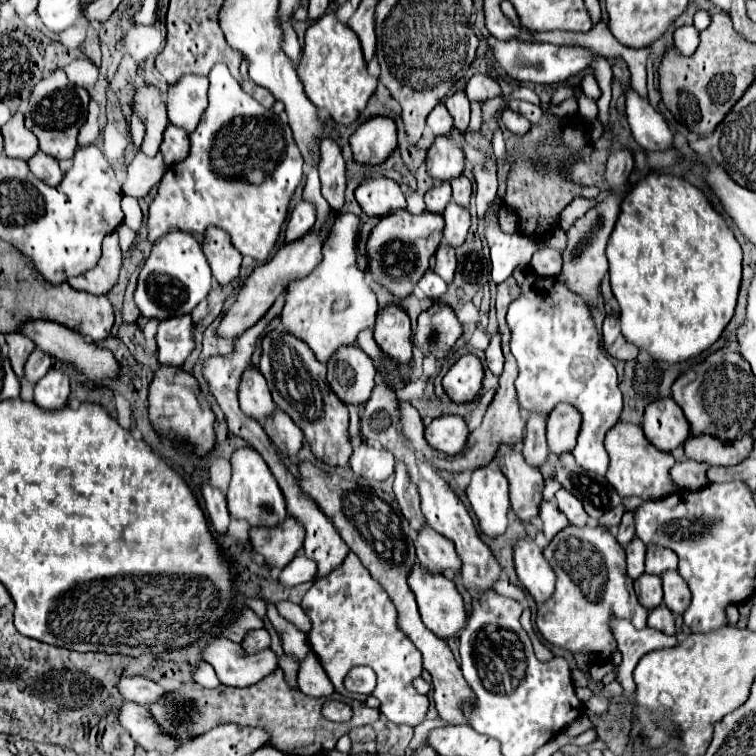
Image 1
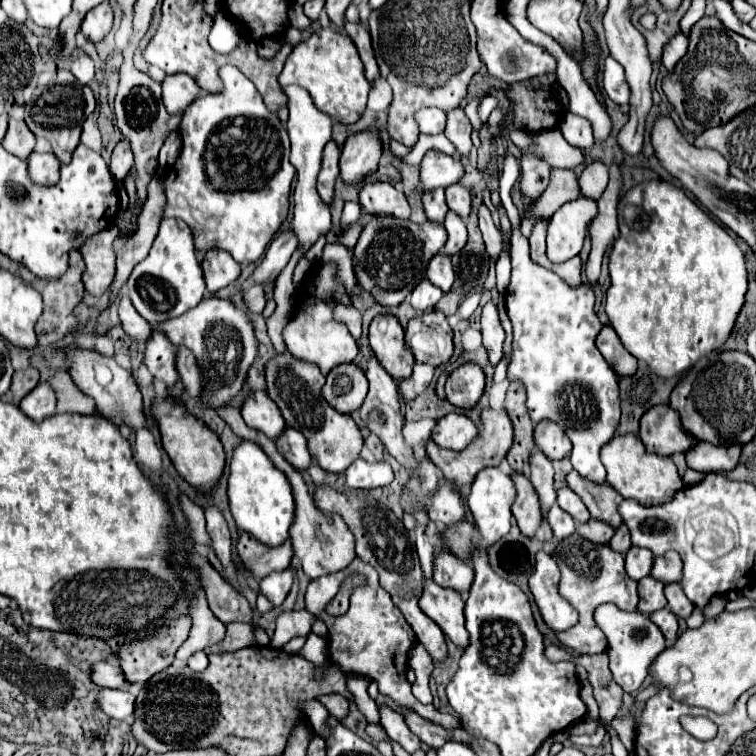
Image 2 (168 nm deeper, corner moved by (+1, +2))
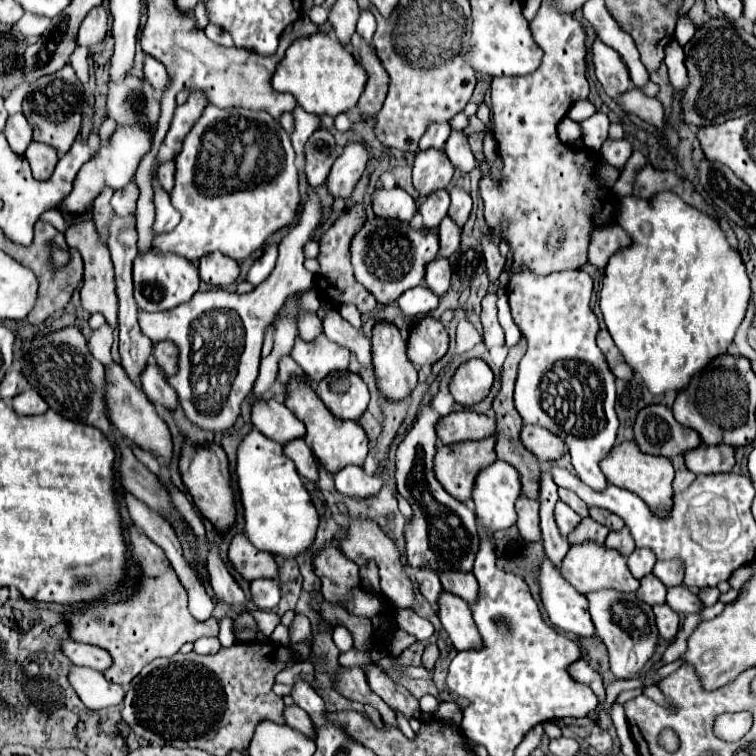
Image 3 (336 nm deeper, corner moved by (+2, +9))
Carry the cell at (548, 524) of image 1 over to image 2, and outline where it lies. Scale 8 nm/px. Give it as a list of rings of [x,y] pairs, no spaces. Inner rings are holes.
[[[557,503],[547,511],[547,521],[549,521],[551,529],[553,529],[555,539],[559,539],[559,541],[563,541],[565,537],[569,537],[569,535],[575,533],[575,521],[573,521],[573,517],[569,513],[565,513]]]

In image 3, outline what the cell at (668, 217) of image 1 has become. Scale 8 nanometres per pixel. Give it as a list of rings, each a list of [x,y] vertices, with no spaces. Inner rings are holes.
[[[660,192],[652,200],[640,200],[634,196],[620,198],[616,222],[626,228],[632,244],[620,248],[606,264],[600,290],[604,322],[628,366],[640,374],[654,396],[680,392],[712,358],[728,352],[750,298],[746,268],[740,254],[728,246],[718,222],[682,202],[674,192]],[[644,222],[650,224],[650,232],[646,234],[642,232]]]

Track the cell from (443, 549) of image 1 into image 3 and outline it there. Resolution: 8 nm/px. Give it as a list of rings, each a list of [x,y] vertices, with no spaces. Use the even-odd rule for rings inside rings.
[[[444,572],[440,576],[440,582],[442,582],[446,592],[452,592],[452,594],[460,596],[468,604],[476,602],[478,582],[476,582],[474,574],[470,574],[470,572],[468,574],[466,572]]]

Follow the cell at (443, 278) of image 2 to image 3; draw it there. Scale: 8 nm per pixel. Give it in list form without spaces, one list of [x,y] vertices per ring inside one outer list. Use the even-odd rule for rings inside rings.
[[[436,258],[428,264],[426,268],[426,286],[436,292],[436,296],[446,294],[446,290],[450,288],[450,264],[446,258]]]

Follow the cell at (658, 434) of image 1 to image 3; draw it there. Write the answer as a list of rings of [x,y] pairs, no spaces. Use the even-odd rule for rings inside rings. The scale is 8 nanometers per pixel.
[[[652,404],[638,412],[634,422],[634,442],[644,454],[672,458],[702,444],[698,432],[684,428],[664,404]]]

